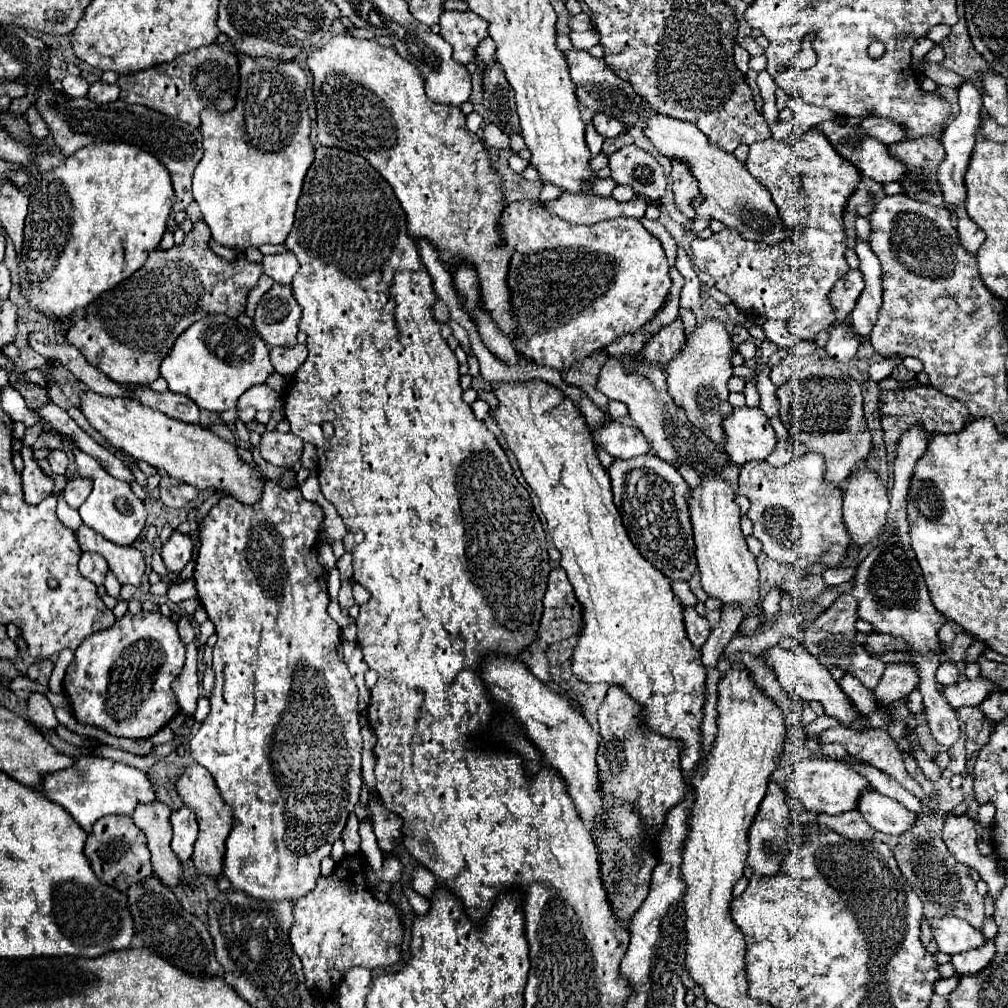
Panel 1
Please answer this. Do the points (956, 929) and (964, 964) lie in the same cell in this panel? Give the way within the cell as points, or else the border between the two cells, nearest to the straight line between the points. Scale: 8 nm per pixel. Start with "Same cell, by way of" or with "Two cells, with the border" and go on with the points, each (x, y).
Two cells, with the border (952, 955), (962, 954), (963, 952), (968, 952), (969, 950), (979, 949), (980, 947), (986, 945), (988, 940)

